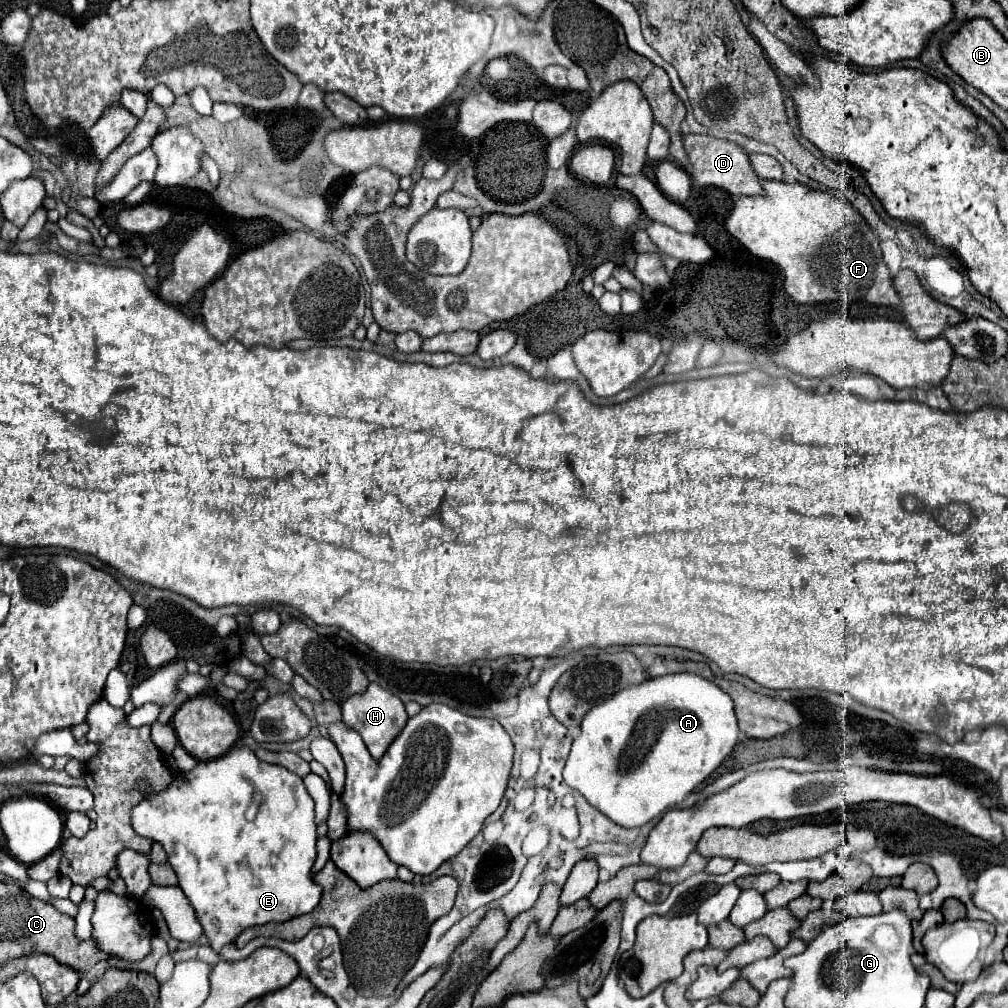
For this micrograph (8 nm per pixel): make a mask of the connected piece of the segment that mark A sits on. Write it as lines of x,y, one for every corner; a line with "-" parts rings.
687,672
649,678
637,686
619,690
587,712
581,722
581,734
573,740
563,778
615,824
639,828
667,812
667,808
683,802
731,754
737,740
739,724
735,720
733,700
719,686

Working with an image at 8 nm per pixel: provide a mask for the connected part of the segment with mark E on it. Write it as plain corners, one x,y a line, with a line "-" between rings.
233,748
229,750
225,756
219,756
215,760
207,760
207,762
199,762
191,772
183,772
183,774
175,774
173,780
167,784
167,788
163,788
159,794
151,796
149,800
139,802
133,812
131,812
131,820
133,820
133,830
149,840
155,840
163,846
165,854
167,854
167,862
171,864
171,868
177,874
179,886
185,892
189,904
195,910
195,916
199,918
201,926
203,926
203,934
209,940
209,946
215,948
217,952
225,946
231,944
235,940
235,936
239,936
239,932
243,932
245,928
257,926
257,924
267,924
267,922
285,922
293,916
301,916
301,914
309,914
321,900
321,892
323,888
313,882
313,864
317,858
317,824
315,824
315,810
313,810
313,798
309,796
309,792
305,790
305,784
299,776
295,776
293,772
289,772
283,766
277,764
267,764
261,762
253,750
249,748

